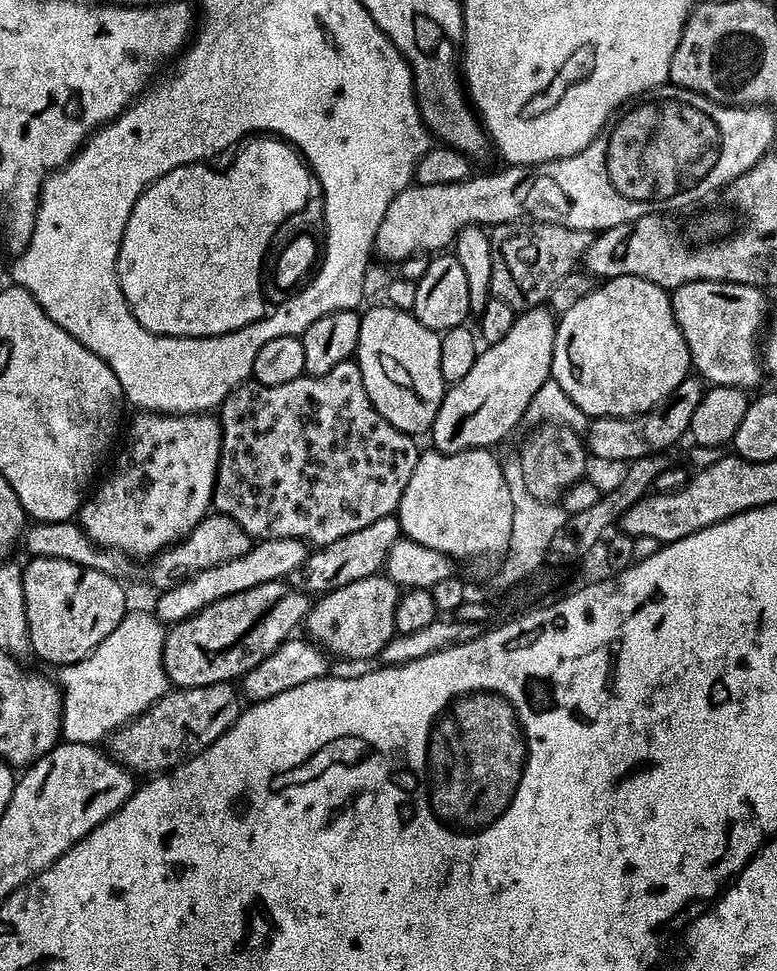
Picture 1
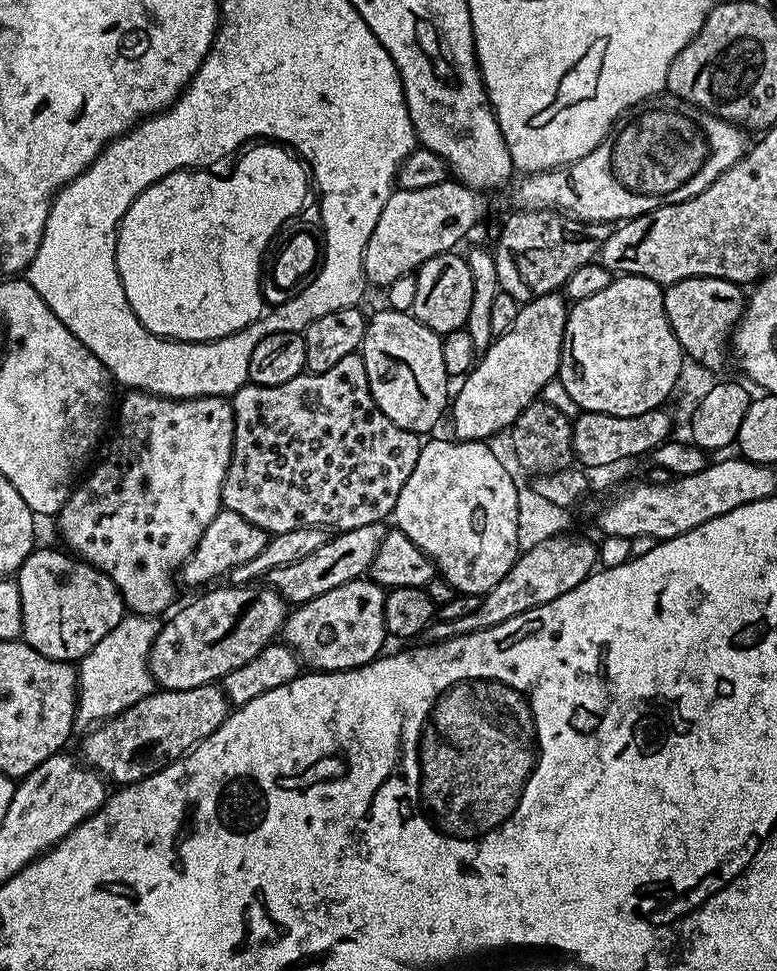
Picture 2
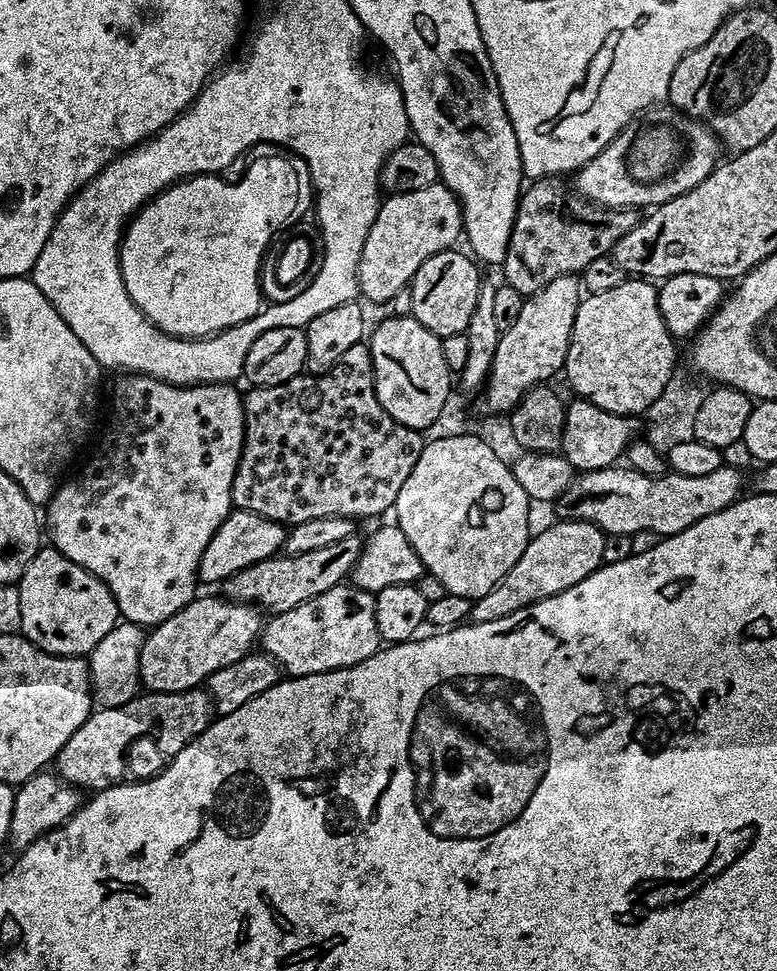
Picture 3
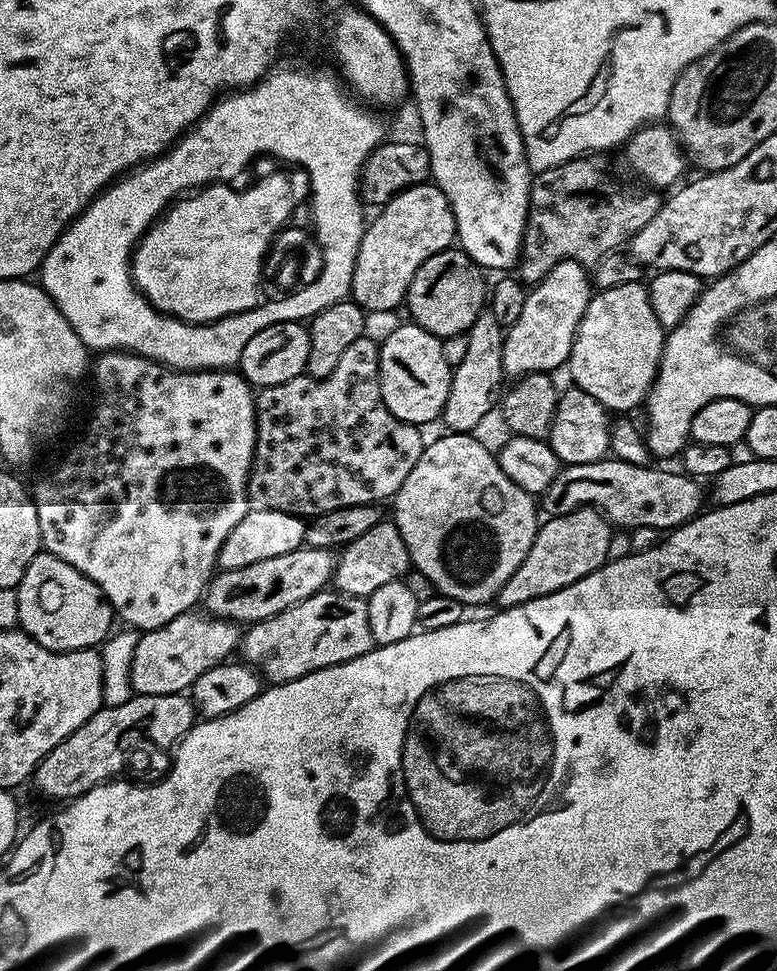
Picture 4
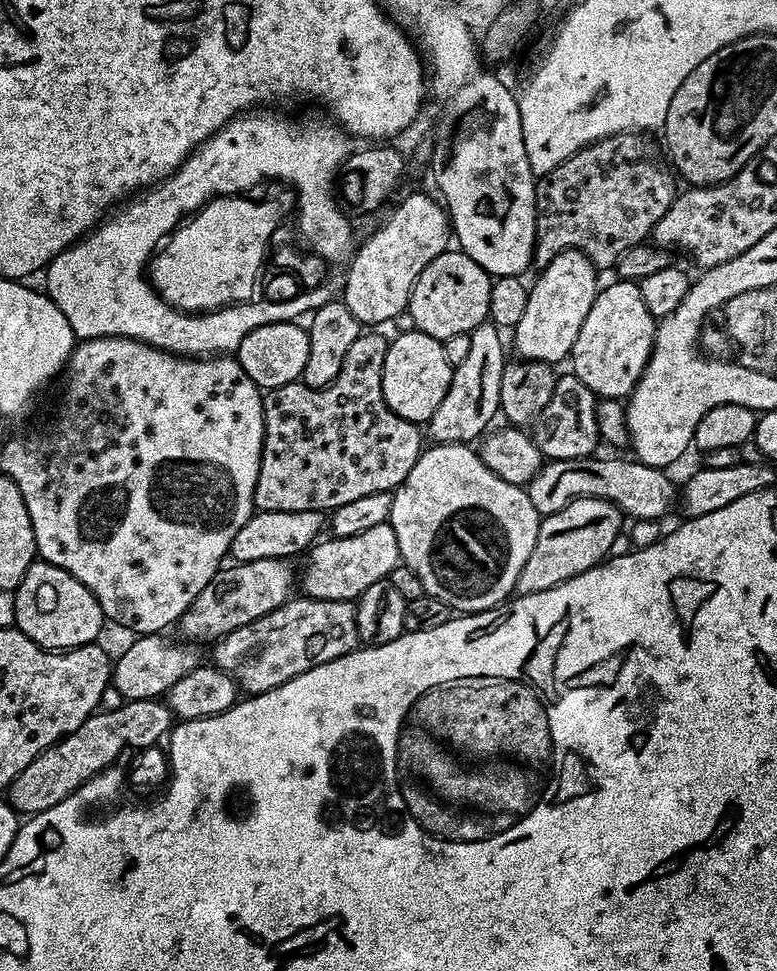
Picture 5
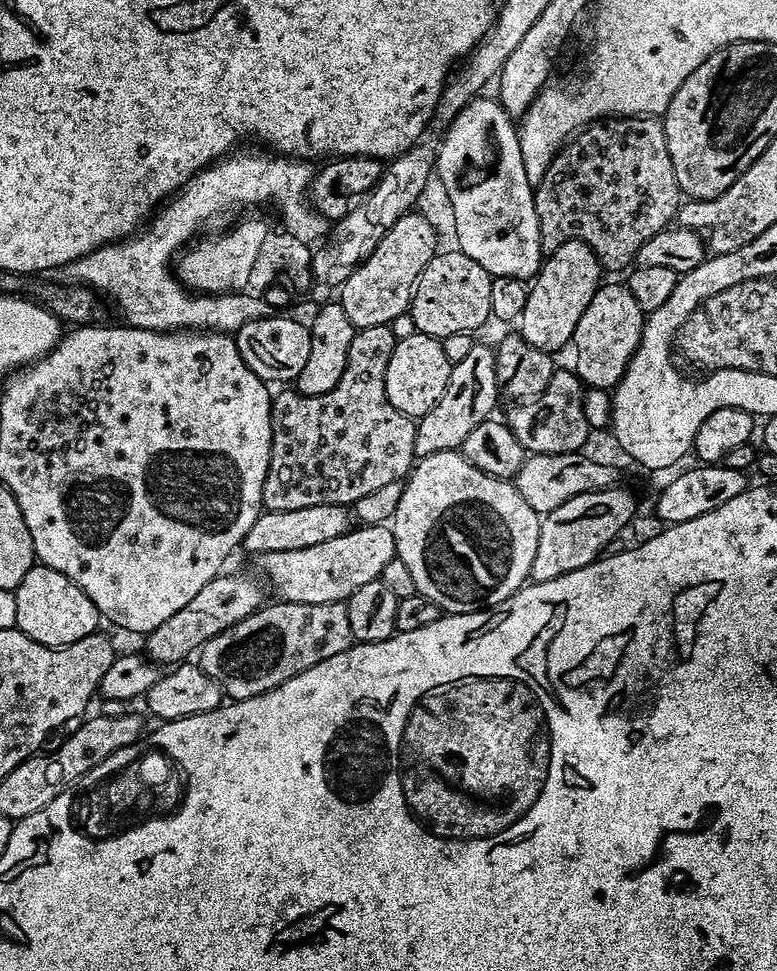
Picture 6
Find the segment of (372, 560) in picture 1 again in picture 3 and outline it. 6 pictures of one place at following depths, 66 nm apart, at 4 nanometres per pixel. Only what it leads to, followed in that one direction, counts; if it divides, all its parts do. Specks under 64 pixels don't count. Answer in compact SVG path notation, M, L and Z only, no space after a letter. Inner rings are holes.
M347 536L342 538L342 542L334 542L334 546L322 546L322 550L309 550L307 554L271 556L269 560L235 572L223 581L223 595L235 604L255 604L268 614L294 610L294 606L310 598L318 598L318 594L326 594L326 590L345 583L351 577L362 547L361 537L358 536Z

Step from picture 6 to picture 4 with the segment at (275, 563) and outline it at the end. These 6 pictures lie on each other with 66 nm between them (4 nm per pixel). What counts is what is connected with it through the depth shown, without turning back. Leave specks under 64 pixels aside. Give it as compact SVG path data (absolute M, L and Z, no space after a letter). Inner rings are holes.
M390 522L382 526L374 526L374 530L362 534L358 538L350 538L350 542L335 545L331 552L332 566L329 570L327 567L326 573L323 575L323 591L330 596L342 596L345 600L360 600L366 594L370 594L370 590L374 590L374 586L382 586L382 582L387 580L395 580L397 574L404 571L406 567L406 550L402 550L402 538L398 538L398 530Z

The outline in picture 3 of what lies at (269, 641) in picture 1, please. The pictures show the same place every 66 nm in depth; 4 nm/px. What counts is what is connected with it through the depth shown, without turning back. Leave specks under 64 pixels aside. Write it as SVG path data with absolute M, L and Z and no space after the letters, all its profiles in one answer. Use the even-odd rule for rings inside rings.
M197 595L185 608L178 610L178 614L155 625L145 635L140 655L140 683L147 691L187 692L190 688L203 685L208 676L218 669L238 662L253 651L262 631L261 609L255 604L235 604L232 600L217 596Z

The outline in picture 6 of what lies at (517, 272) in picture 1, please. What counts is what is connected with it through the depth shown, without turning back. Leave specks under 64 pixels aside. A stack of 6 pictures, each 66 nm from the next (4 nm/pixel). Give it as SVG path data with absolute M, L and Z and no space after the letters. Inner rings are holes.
M614 116L597 120L595 124L590 124L586 128L581 128L561 147L556 153L556 157L550 162L546 174L542 174L540 183L535 185L536 194L536 213L538 214L538 230L540 231L540 251L547 254L558 250L571 240L580 240L600 259L600 267L605 273L620 272L633 267L638 250L654 238L663 228L669 227L677 219L682 203L682 193L678 186L678 178L674 178L674 162L670 162L670 150L666 146L666 134L664 133L663 119L654 116Z

